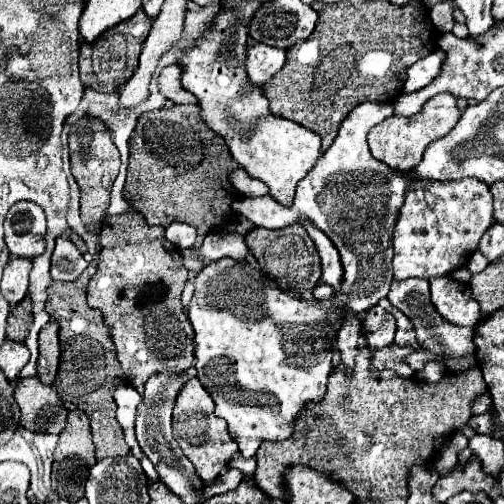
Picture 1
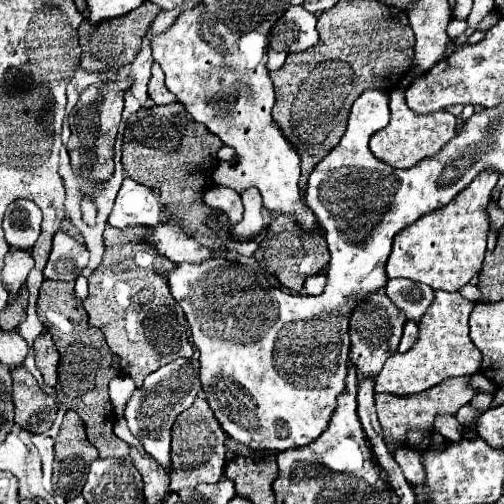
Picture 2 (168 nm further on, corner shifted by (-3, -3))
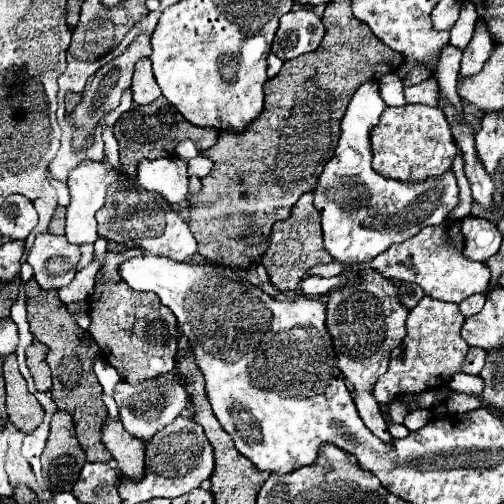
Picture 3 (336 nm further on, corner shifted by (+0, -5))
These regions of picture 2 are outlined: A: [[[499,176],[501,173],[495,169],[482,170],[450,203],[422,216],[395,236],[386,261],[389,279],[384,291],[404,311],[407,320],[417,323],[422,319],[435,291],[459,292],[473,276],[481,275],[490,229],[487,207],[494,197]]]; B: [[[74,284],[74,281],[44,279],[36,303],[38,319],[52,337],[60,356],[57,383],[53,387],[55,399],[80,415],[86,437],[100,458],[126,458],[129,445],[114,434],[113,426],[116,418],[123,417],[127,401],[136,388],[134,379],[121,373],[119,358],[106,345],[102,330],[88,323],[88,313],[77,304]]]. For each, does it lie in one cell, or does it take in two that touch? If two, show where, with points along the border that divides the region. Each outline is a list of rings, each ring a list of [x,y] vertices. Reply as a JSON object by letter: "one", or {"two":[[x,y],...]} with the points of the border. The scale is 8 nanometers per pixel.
{"A":{"two":[[389,279],[405,277],[416,282],[423,282],[435,290]]},"B":{"two":[[121,374],[116,375],[108,383],[108,397],[116,417]]}}

